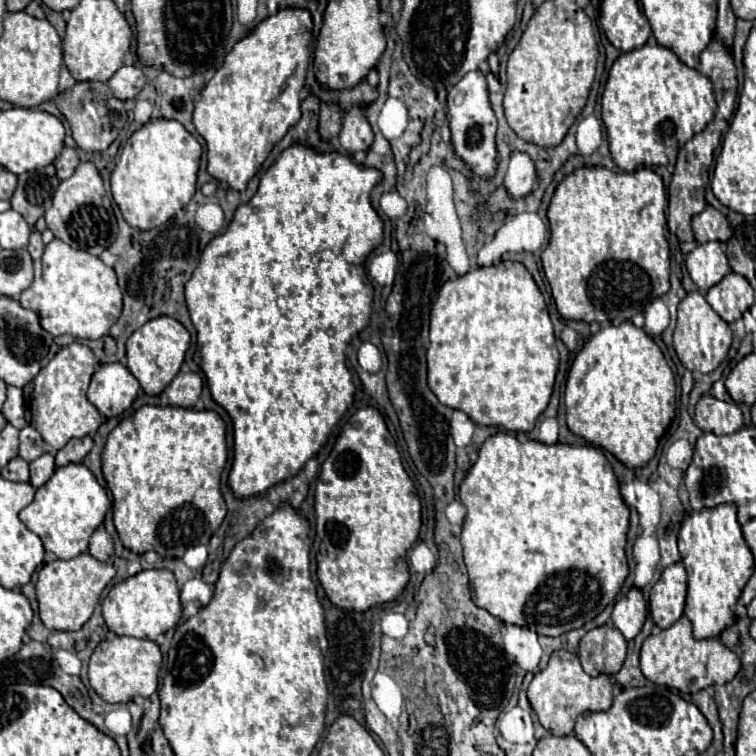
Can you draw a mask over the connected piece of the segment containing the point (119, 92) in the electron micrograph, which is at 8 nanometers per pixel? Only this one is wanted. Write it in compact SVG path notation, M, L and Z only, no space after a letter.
M122 66L110 80L108 86L114 92L114 96L118 96L120 100L128 100L128 98L136 98L136 94L142 90L142 86L146 84L144 72L136 66Z

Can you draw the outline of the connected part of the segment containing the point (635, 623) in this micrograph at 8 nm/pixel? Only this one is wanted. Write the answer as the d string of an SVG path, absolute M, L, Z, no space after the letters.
M632 588L624 598L616 602L614 612L612 612L612 624L630 642L642 630L644 620L646 620L644 596L638 588Z

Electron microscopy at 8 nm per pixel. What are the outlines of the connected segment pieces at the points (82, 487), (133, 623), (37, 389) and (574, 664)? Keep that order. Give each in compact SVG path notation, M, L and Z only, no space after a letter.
M66 464L66 466L56 468L52 478L36 490L34 500L20 512L20 520L26 524L28 530L32 530L42 540L46 552L52 552L60 560L70 560L70 558L76 558L88 550L88 540L90 540L92 532L102 524L108 508L110 508L108 494L98 484L94 474L84 464Z
M142 570L120 584L114 584L102 600L102 616L106 626L118 636L134 636L156 640L166 630L174 628L182 616L180 590L170 570Z
M72 342L60 348L50 364L42 368L42 372L28 386L24 386L26 422L40 432L40 436L52 450L64 448L70 438L94 436L100 428L102 416L86 398L86 390L94 370L96 358L90 348L80 342Z
M554 652L544 670L534 674L528 686L528 700L532 710L536 712L540 724L554 736L568 736L574 730L574 722L582 712L602 712L612 704L612 684L610 676L588 676L576 654L570 652Z

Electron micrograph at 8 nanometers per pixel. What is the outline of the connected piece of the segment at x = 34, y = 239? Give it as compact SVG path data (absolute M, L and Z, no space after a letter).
M32 232L30 234L30 242L28 242L28 252L30 252L30 256L32 256L32 260L38 260L40 256L42 256L42 252L44 252L44 244L42 244L42 236L40 236L40 232Z

